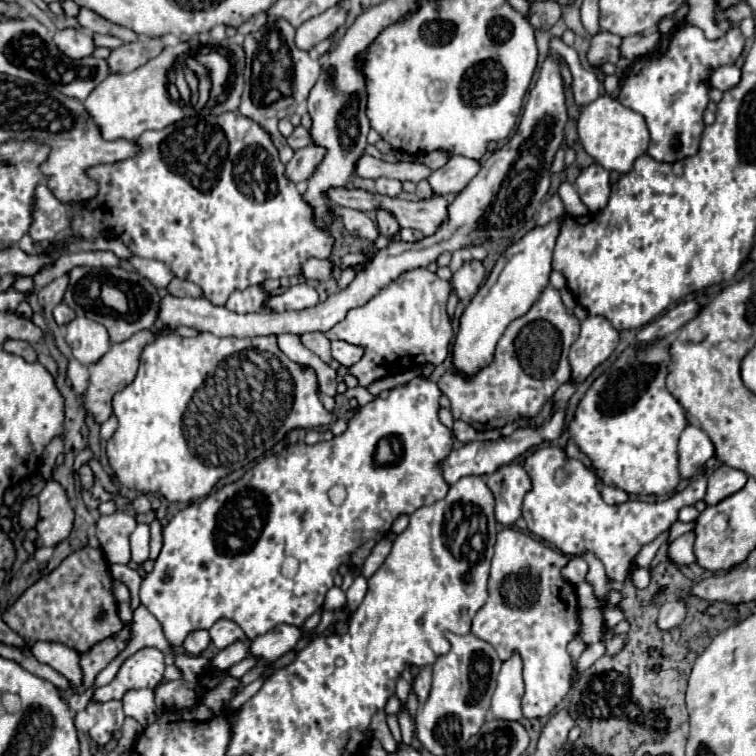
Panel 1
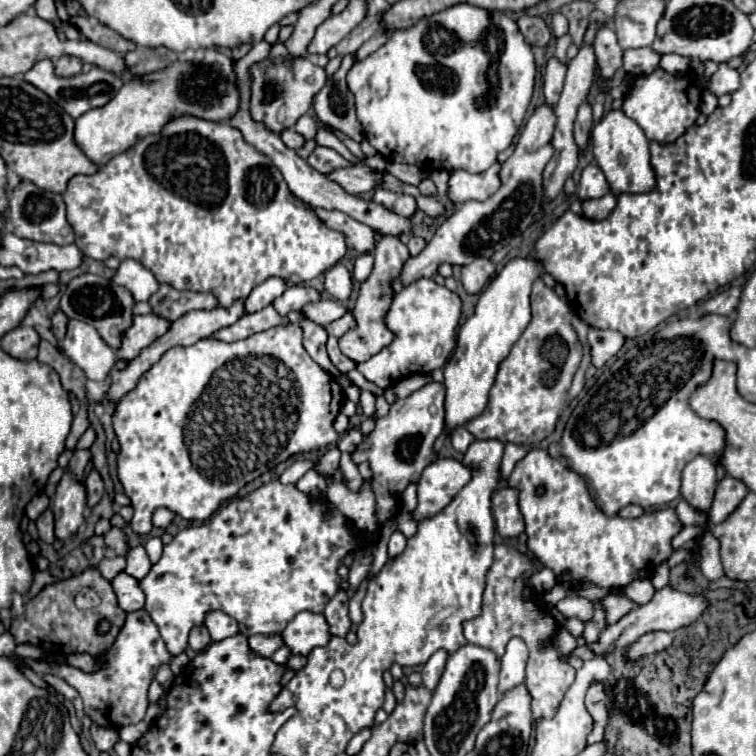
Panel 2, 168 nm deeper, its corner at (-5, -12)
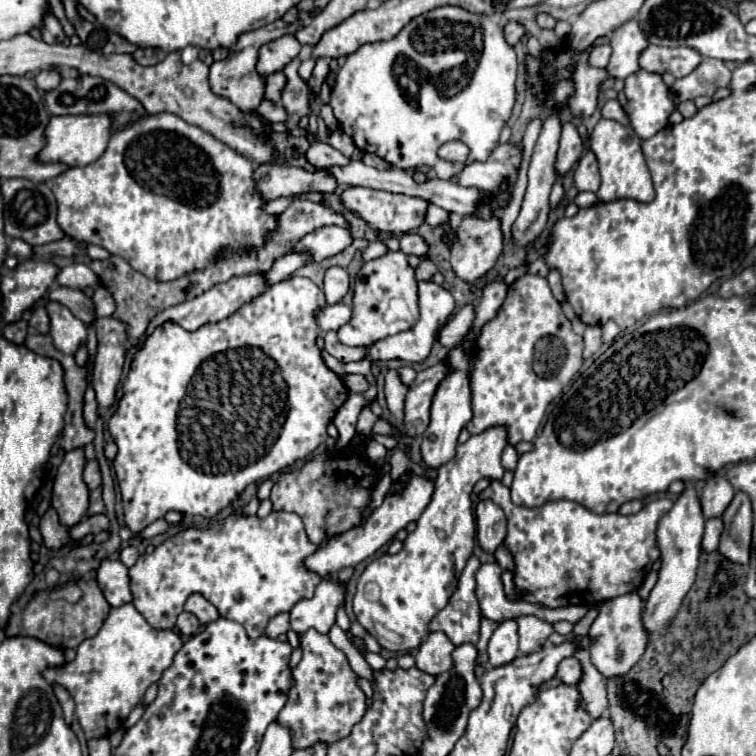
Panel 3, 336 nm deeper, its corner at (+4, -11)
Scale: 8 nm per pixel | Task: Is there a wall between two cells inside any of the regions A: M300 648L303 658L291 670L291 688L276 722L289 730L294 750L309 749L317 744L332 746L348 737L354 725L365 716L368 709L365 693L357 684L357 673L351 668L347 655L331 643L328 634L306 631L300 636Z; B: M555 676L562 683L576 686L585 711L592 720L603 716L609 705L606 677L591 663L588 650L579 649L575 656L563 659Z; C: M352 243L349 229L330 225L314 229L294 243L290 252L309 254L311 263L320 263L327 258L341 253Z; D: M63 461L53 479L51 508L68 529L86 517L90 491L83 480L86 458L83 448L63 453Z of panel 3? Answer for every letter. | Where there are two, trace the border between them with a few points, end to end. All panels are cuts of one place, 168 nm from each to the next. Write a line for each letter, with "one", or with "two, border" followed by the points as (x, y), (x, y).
A: one
B: two, border (575, 656), (581, 667), (581, 674), (576, 685)
C: one
D: one

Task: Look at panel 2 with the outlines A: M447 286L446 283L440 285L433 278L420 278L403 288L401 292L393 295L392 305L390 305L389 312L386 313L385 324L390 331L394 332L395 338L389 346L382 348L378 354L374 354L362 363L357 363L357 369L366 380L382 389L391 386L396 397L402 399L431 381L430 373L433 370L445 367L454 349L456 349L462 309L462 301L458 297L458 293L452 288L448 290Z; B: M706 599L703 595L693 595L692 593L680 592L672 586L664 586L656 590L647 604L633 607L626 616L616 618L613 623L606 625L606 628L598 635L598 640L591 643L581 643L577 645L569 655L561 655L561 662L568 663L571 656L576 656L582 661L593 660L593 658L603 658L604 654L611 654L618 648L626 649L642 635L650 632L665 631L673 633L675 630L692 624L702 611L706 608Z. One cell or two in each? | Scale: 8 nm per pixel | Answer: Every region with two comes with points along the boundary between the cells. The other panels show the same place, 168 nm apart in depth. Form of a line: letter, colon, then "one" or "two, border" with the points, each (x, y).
A: two, border (429, 375), (427, 373), (415, 373), (402, 377), (391, 386)
B: one

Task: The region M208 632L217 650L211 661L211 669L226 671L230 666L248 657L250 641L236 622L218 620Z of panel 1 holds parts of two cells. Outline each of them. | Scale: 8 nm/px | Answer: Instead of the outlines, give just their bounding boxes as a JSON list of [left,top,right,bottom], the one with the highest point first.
[[208,619,247,651],[211,639,250,671]]

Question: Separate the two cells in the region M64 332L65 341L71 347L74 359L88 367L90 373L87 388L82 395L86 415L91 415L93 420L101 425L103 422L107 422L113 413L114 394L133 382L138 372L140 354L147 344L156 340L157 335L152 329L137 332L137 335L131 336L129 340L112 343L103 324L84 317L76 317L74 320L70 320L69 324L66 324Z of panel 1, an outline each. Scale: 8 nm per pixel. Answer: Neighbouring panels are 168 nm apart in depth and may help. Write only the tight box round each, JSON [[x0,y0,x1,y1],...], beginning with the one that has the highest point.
[[64,317,112,367],[82,329,156,425]]

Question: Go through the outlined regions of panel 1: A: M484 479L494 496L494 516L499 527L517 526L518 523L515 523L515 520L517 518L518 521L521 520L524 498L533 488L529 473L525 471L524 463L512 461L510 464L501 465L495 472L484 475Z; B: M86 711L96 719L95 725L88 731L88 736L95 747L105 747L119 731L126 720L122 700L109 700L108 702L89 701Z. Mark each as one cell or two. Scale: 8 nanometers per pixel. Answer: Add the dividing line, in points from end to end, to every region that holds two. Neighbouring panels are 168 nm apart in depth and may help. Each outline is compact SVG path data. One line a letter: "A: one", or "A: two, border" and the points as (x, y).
A: one
B: one

